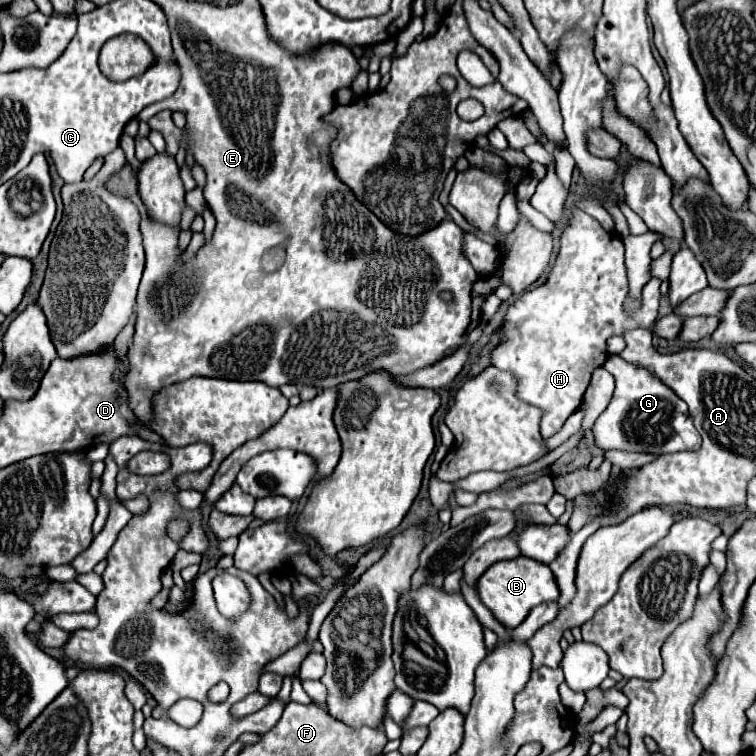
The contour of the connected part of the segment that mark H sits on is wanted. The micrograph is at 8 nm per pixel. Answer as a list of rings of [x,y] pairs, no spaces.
[[[576,210],[566,230],[560,236],[560,254],[556,256],[556,264],[552,266],[546,284],[530,292],[524,292],[514,304],[510,304],[510,310],[502,322],[502,344],[496,350],[492,350],[492,364],[500,370],[514,374],[518,382],[516,398],[524,400],[526,404],[538,406],[544,412],[540,422],[542,438],[554,436],[562,428],[566,418],[580,408],[592,372],[598,366],[602,366],[608,358],[606,340],[610,336],[622,334],[628,328],[636,326],[650,328],[654,324],[660,300],[660,280],[652,278],[644,286],[642,306],[632,318],[626,316],[622,308],[626,296],[628,296],[628,276],[626,276],[622,240],[616,234],[602,230],[598,220],[592,218],[590,214]]]

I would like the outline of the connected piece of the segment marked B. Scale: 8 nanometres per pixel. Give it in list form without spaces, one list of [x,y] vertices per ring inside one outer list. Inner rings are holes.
[[[524,556],[496,562],[494,566],[490,566],[488,572],[484,572],[476,588],[478,588],[480,600],[510,630],[516,628],[534,606],[544,604],[544,602],[558,602],[560,598],[560,588],[556,584],[556,576],[552,574],[552,570],[546,564],[532,558],[524,558]]]

